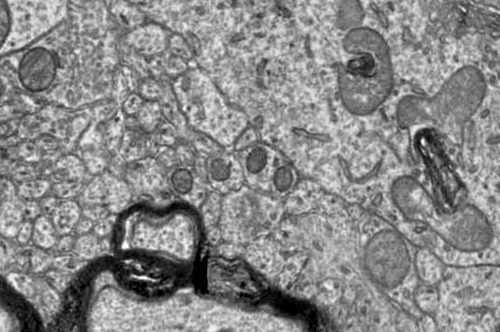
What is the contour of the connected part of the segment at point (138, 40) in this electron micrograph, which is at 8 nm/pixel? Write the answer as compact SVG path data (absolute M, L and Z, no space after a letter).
M148 20L143 25L124 32L123 39L137 53L149 58L159 54L168 54L170 34L162 25Z

